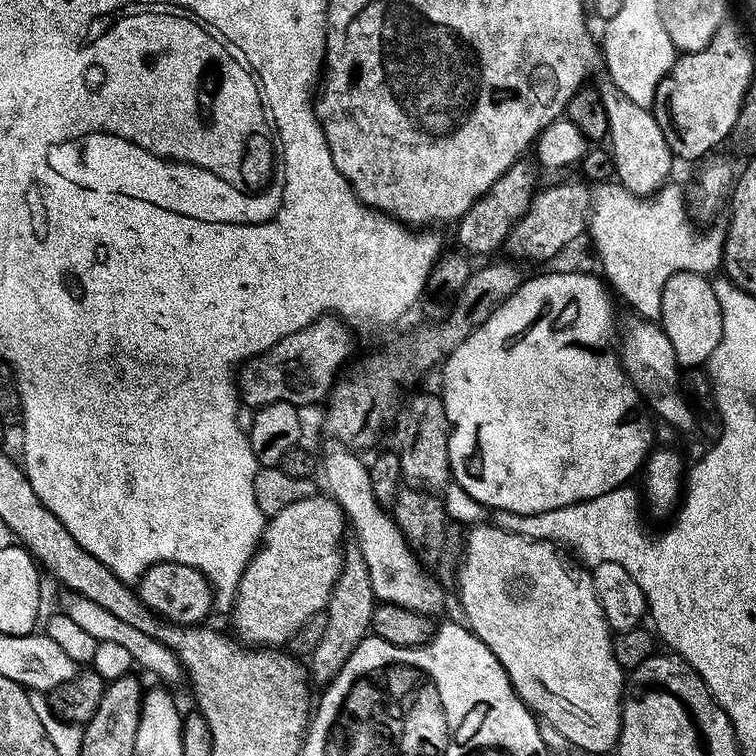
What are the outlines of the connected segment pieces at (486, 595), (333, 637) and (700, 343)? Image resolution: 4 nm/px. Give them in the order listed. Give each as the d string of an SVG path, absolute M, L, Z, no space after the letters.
M480 522L469 527L467 532L468 537L464 540L464 557L460 560L460 577L456 580L456 588L460 591L460 608L464 611L465 618L463 619L467 627L471 628L474 635L496 655L498 662L506 670L512 689L516 691L520 701L543 723L554 726L554 730L562 734L565 745L573 744L574 747L581 748L584 752L611 753L615 749L617 738L620 737L620 709L626 691L626 672L618 666L616 656L612 653L614 636L596 597L591 575L587 571L579 572L578 569L571 568L556 553L559 552L557 545L550 540L531 540L522 534L510 534L506 530L496 528L491 522Z
M356 542L345 543L343 549L342 570L338 574L338 582L334 582L328 599L326 631L323 632L322 639L318 641L318 646L314 646L311 656L306 660L306 667L313 685L328 685L336 677L338 670L346 666L346 658L350 658L350 654L354 654L356 647L369 636L372 615L378 603L374 590L370 586L370 575L362 550Z
M691 268L670 270L670 274L663 279L656 312L666 330L670 330L670 338L674 338L678 354L682 354L682 362L686 362L690 370L707 369L718 338L718 314L714 298L710 298L707 279Z

